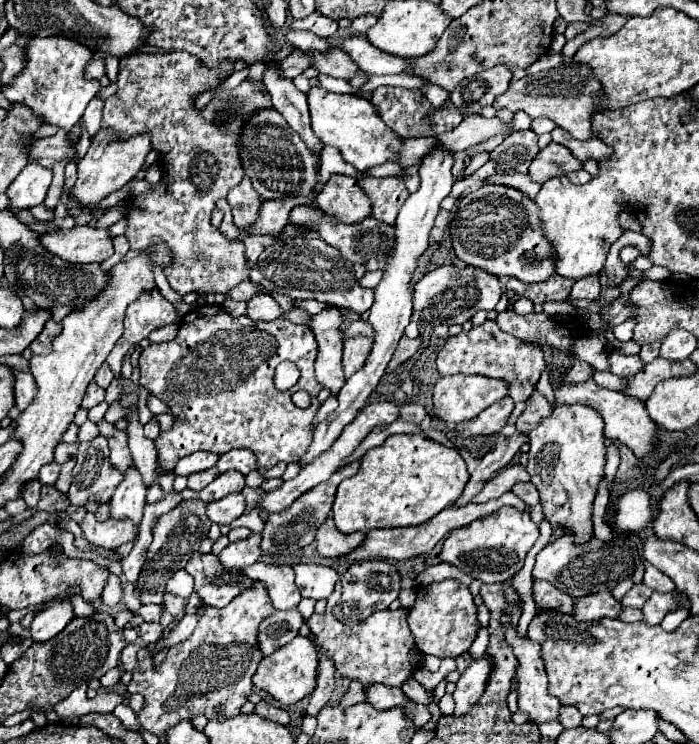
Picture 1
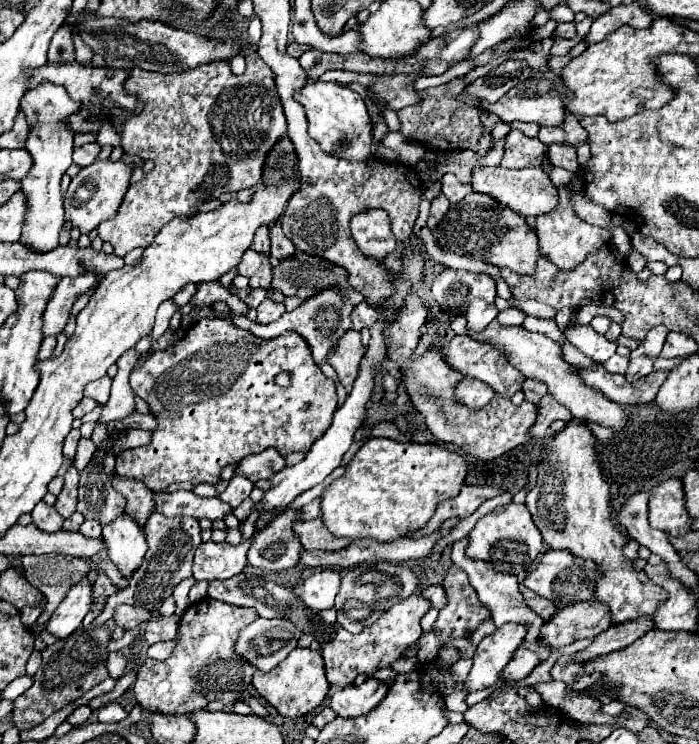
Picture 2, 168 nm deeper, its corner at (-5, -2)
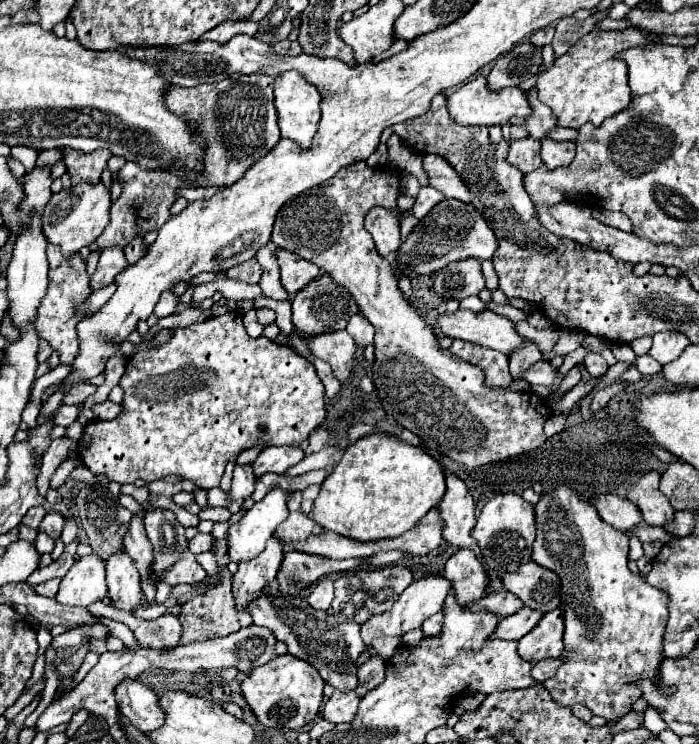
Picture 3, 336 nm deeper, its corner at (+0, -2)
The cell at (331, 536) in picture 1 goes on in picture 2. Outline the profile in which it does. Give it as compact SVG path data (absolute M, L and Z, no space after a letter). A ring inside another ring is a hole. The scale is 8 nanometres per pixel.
M321 518L315 520L295 520L293 522L293 532L297 534L301 546L305 550L327 550L335 552L347 546L345 538L333 536L321 522Z

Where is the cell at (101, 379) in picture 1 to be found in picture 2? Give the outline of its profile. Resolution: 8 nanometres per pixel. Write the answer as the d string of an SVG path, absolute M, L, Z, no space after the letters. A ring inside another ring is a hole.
M103 376L103 378L99 378L95 382L89 382L85 386L85 396L97 400L99 404L107 404L109 390L111 390L111 378L109 376Z

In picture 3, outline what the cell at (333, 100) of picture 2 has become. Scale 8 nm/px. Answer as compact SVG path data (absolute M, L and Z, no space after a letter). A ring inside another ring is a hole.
M296 70L284 72L276 78L274 82L274 96L276 96L276 110L278 110L278 124L282 138L290 138L298 142L302 148L310 148L310 142L316 134L316 126L320 120L320 102L322 102L322 92L318 86L310 84L302 74Z

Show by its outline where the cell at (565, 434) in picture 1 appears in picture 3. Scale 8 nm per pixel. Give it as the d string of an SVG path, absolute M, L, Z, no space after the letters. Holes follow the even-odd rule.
M556 486L552 492L542 492L536 510L536 542L532 560L548 570L554 570L562 582L562 610L566 618L564 642L566 648L562 656L566 662L558 668L556 676L546 680L544 686L552 698L562 706L572 706L576 702L588 706L594 716L604 716L606 720L622 718L634 700L642 696L640 688L630 688L630 682L642 678L654 678L662 652L662 632L668 622L668 602L670 596L644 582L644 576L632 574L628 568L628 540L630 536L614 530L610 524L598 518L594 504L586 500L578 490L568 486Z

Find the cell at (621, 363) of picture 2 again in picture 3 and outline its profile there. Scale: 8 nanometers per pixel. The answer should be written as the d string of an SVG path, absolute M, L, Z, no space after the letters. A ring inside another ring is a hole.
M588 354L586 356L586 360L584 360L584 364L586 364L586 370L592 374L592 376L602 376L606 370L608 370L608 364L606 364L606 360L600 356L600 354Z

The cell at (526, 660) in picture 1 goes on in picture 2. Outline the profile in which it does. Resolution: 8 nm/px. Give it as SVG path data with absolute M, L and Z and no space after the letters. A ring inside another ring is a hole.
M465 536L463 540L455 542L453 544L453 552L451 552L451 560L455 566L459 566L461 570L467 572L469 576L469 582L471 586L477 590L477 596L479 600L489 608L491 616L493 616L493 622L495 626L503 626L507 622L523 622L527 626L527 638L523 642L523 646L527 646L529 650L535 650L543 660L549 658L551 650L547 650L547 646L539 646L537 644L537 636L539 636L539 630L543 626L543 620L537 616L537 614L531 614L531 610L527 610L527 606L523 606L523 596L519 592L519 580L517 576L513 574L503 574L503 572L497 572L493 570L491 562L485 562L485 560L475 560L475 558L467 558L465 556L465 546L469 544L469 536Z

